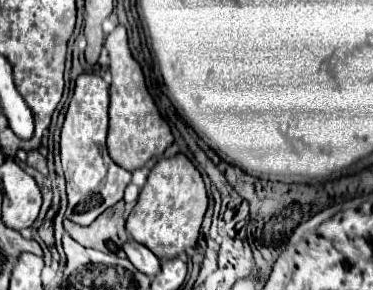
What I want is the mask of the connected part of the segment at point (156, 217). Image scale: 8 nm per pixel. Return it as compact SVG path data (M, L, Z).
M185 155L159 159L151 169L133 213L127 217L127 231L135 241L149 247L159 259L173 259L195 247L203 215L207 211L207 191L201 173Z

